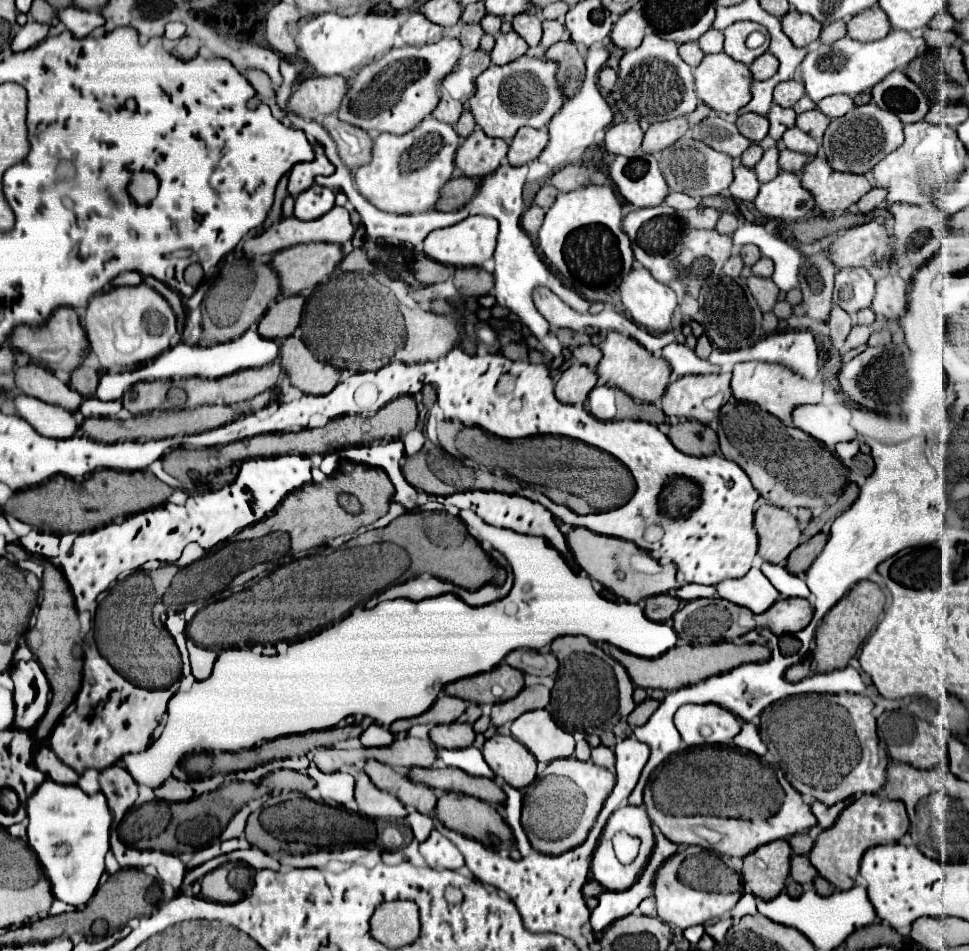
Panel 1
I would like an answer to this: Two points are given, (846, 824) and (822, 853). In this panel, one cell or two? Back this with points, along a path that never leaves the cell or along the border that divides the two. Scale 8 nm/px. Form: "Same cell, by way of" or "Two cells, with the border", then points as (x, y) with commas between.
Same cell, by way of (839, 843)

